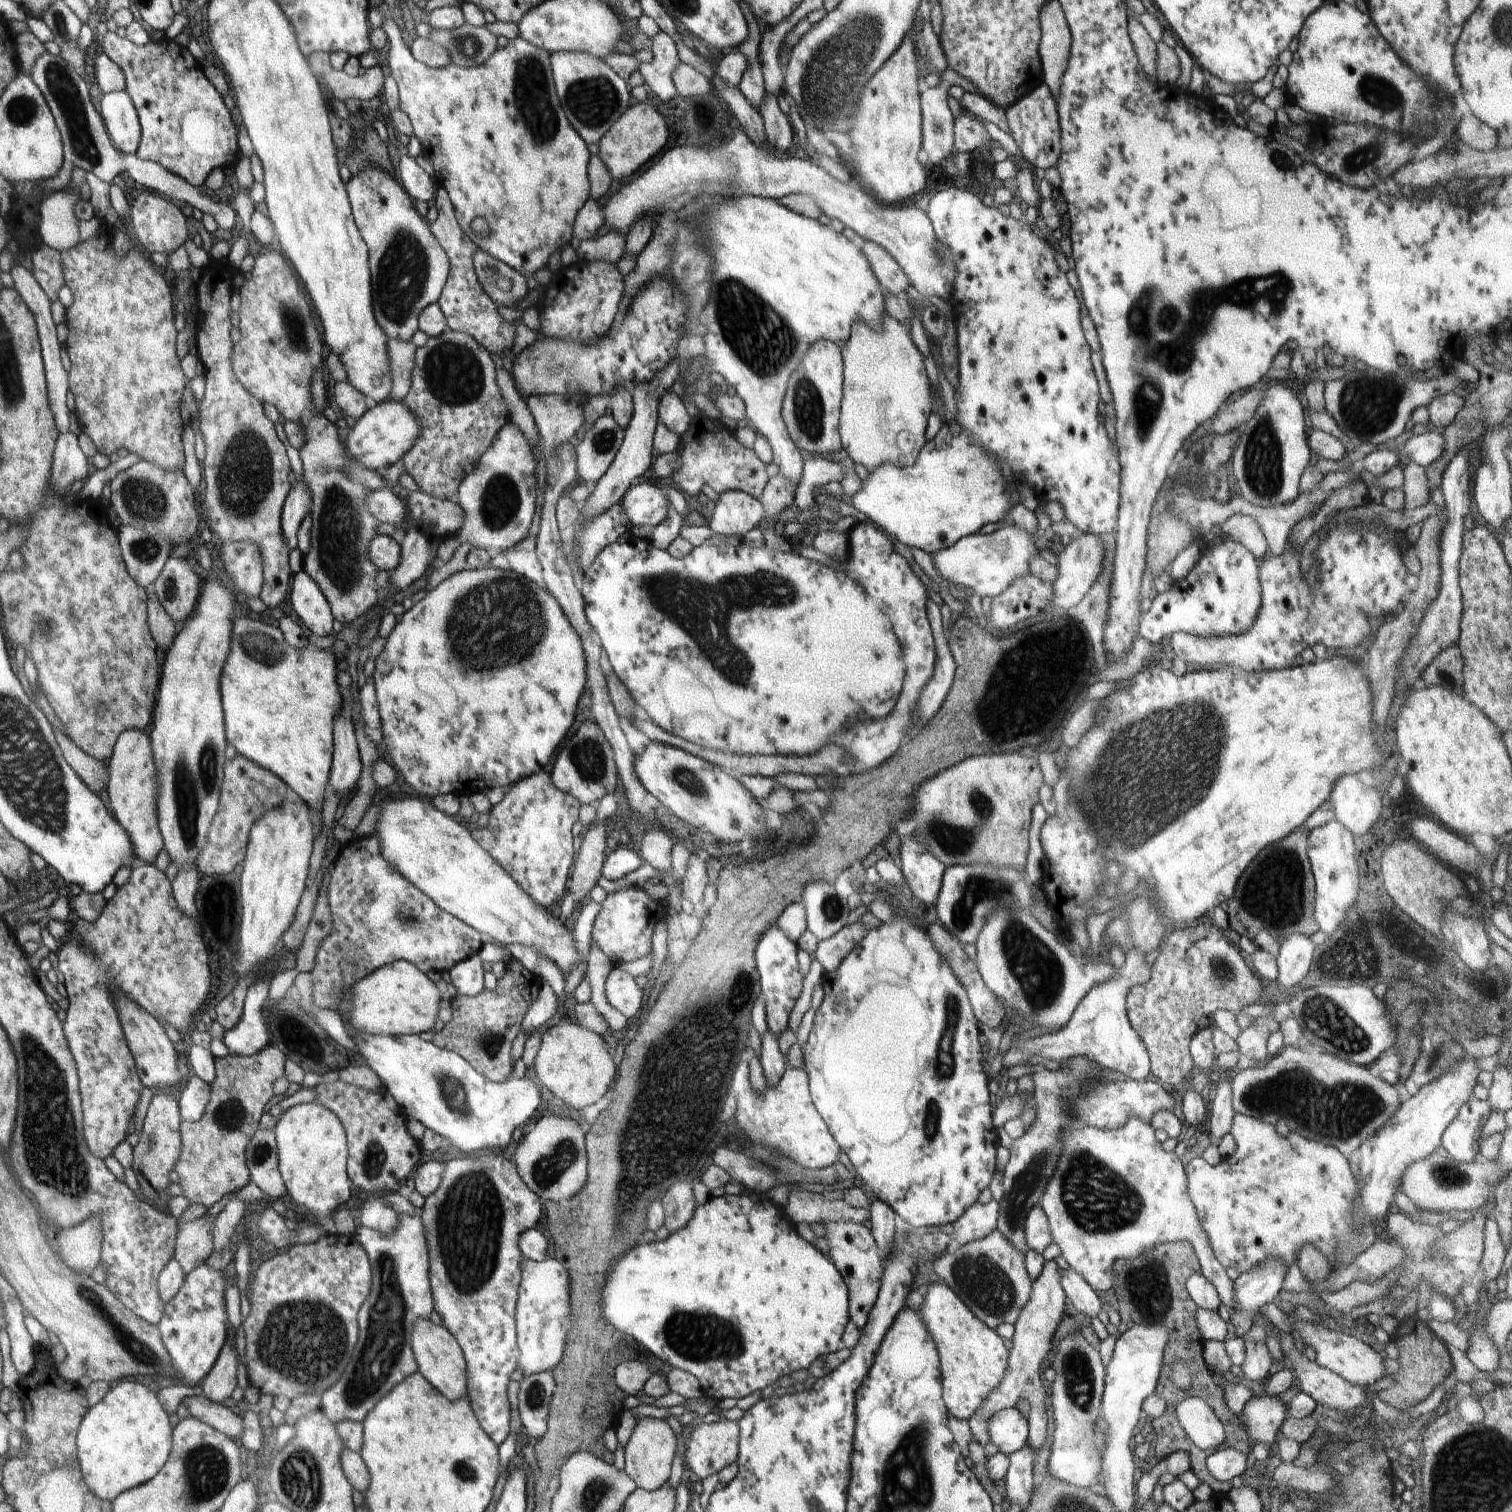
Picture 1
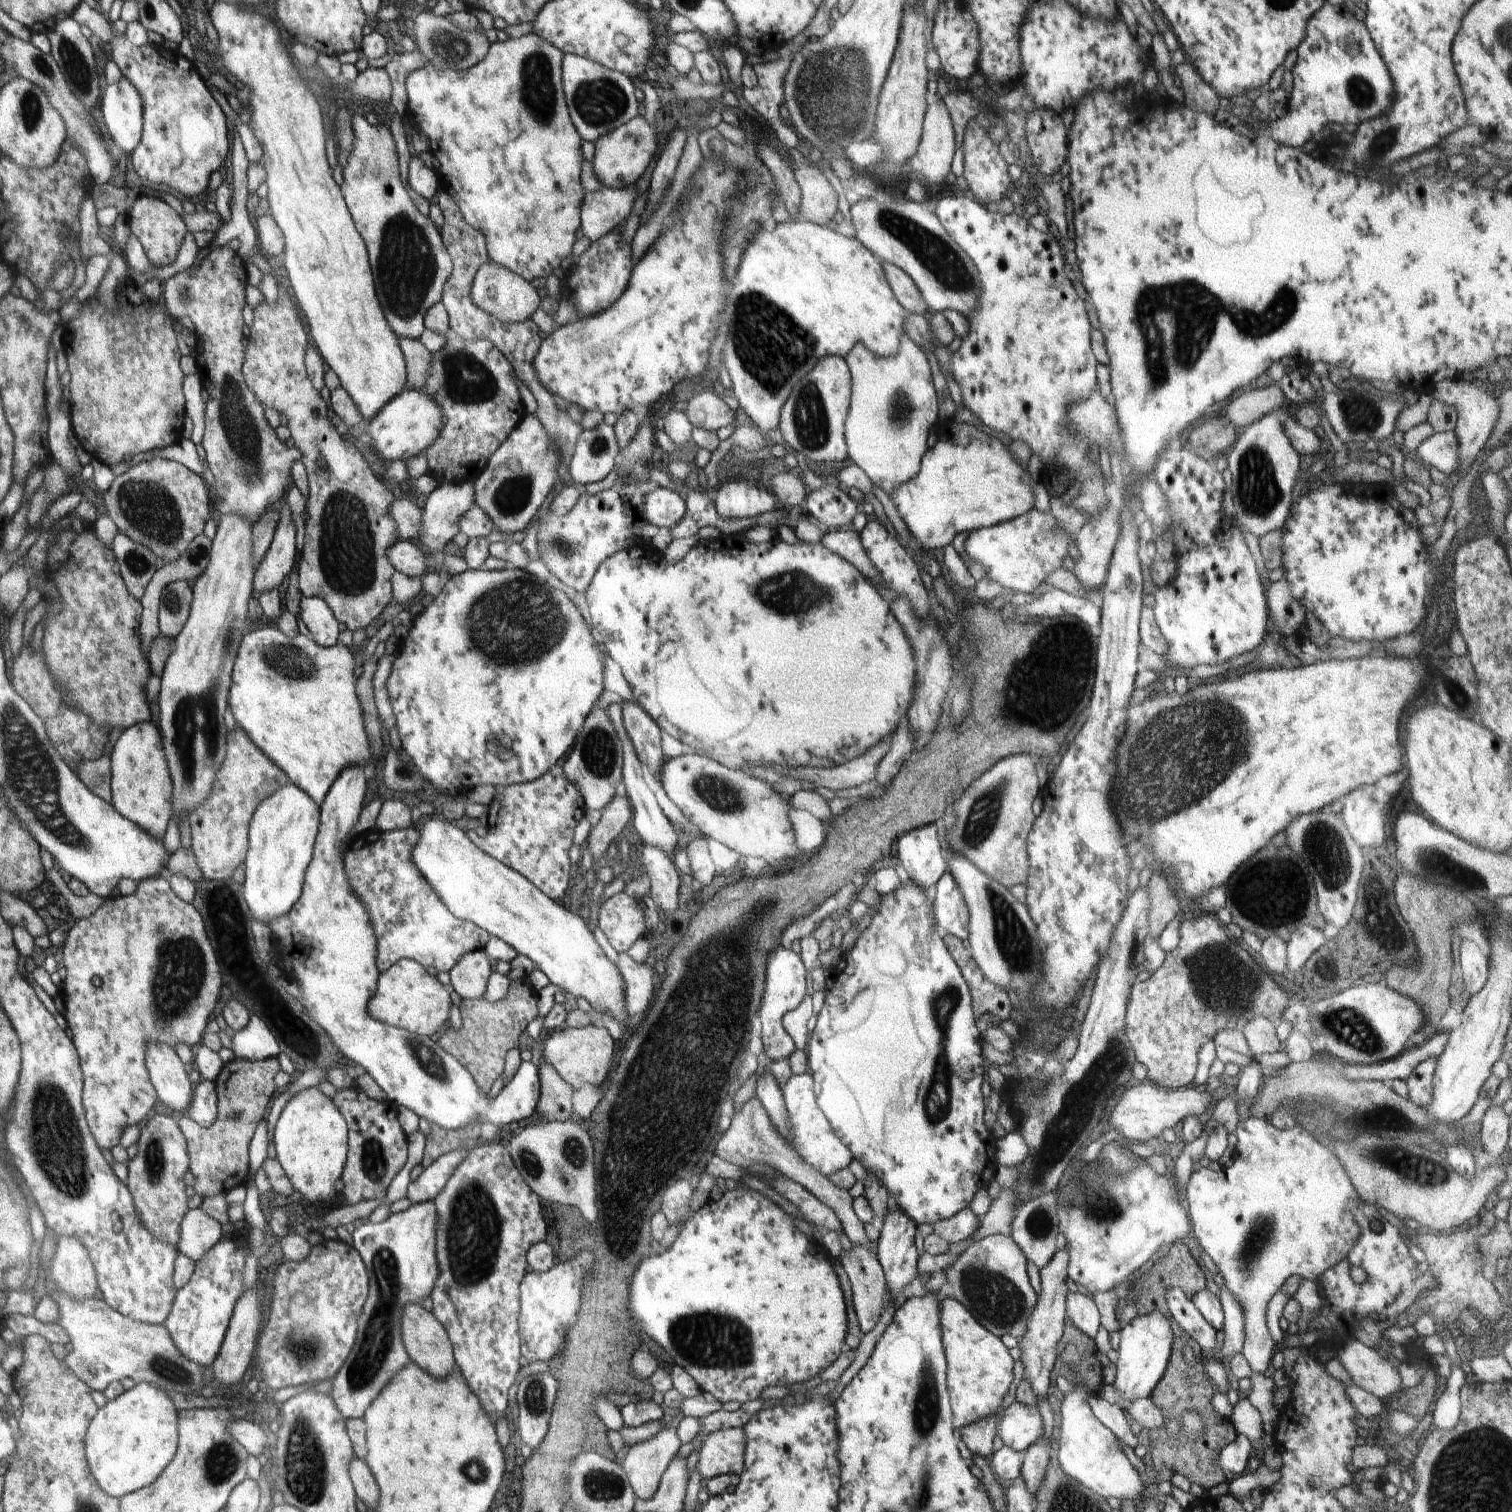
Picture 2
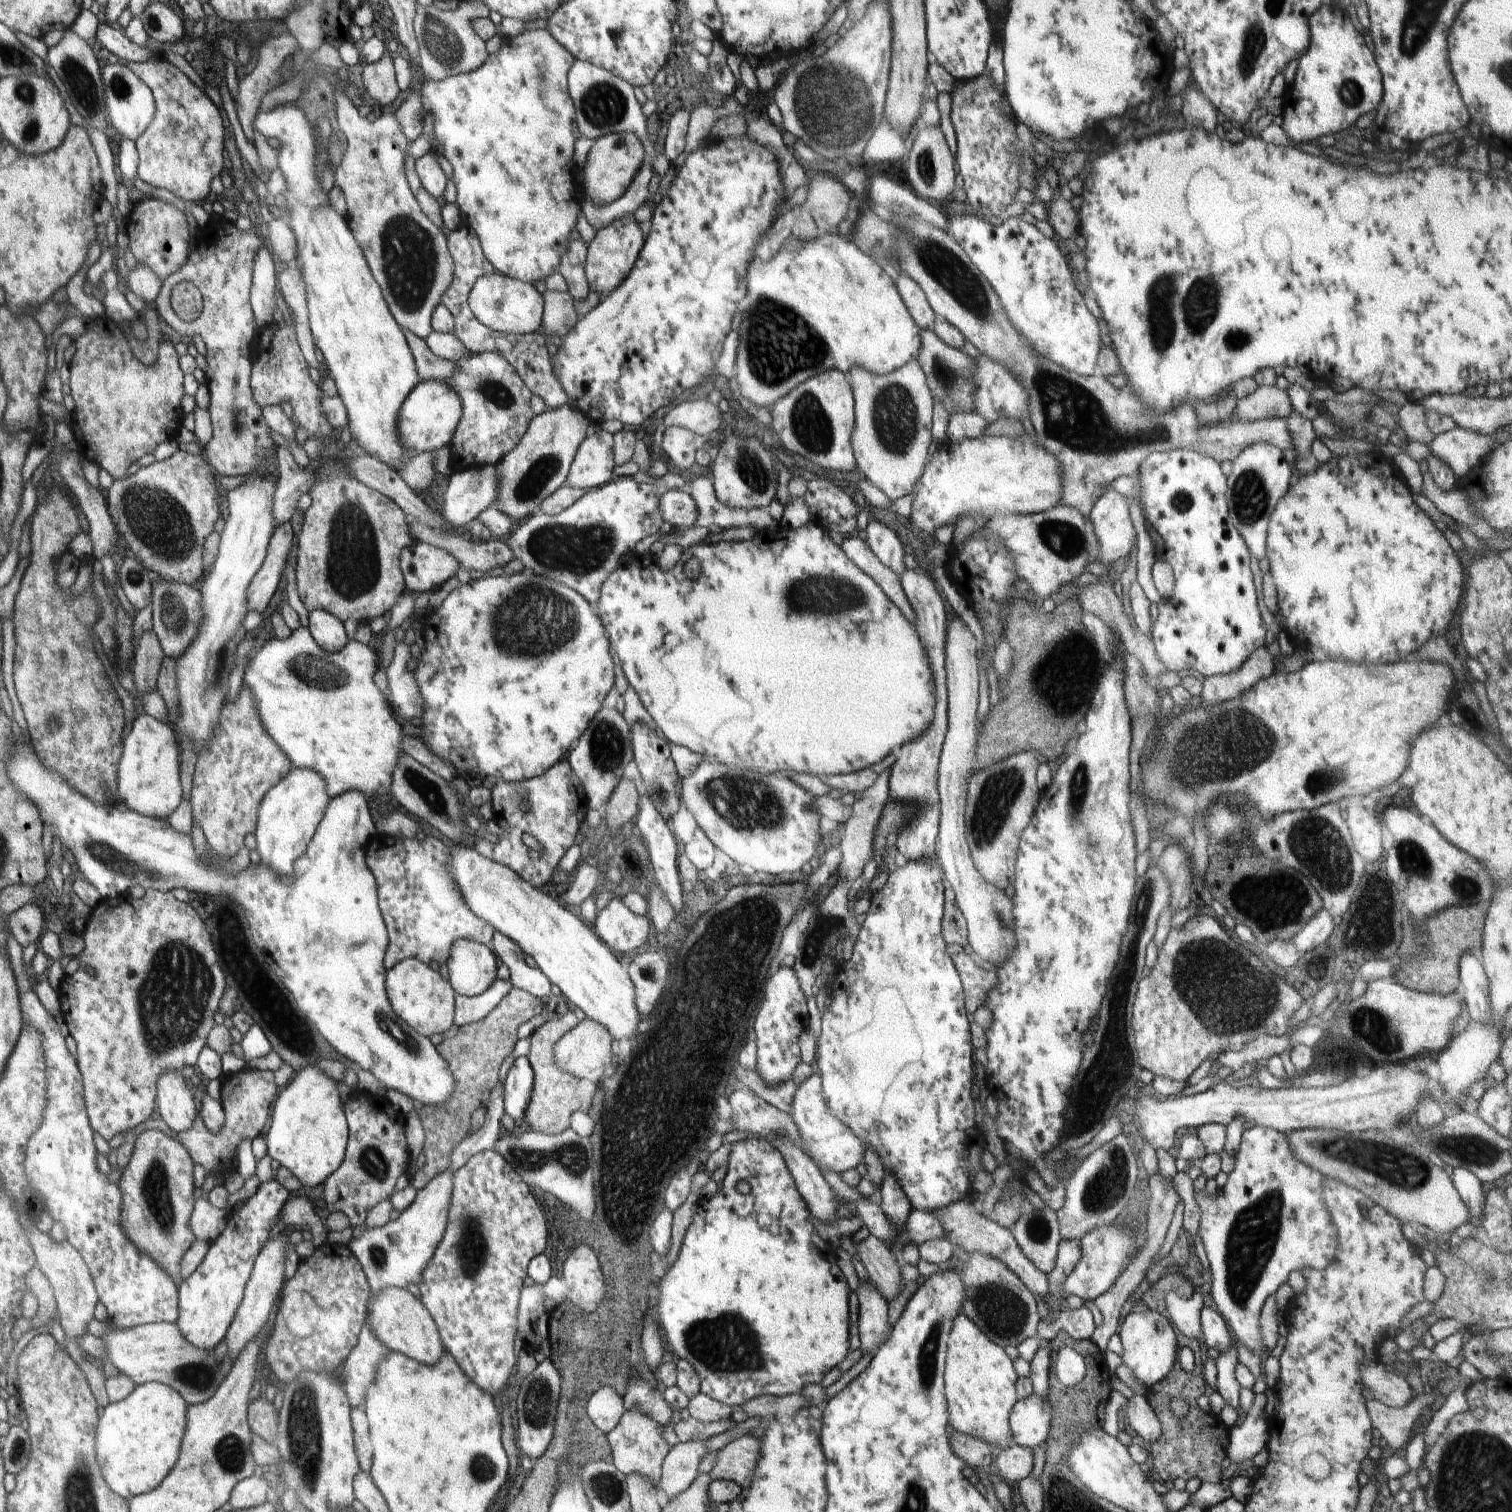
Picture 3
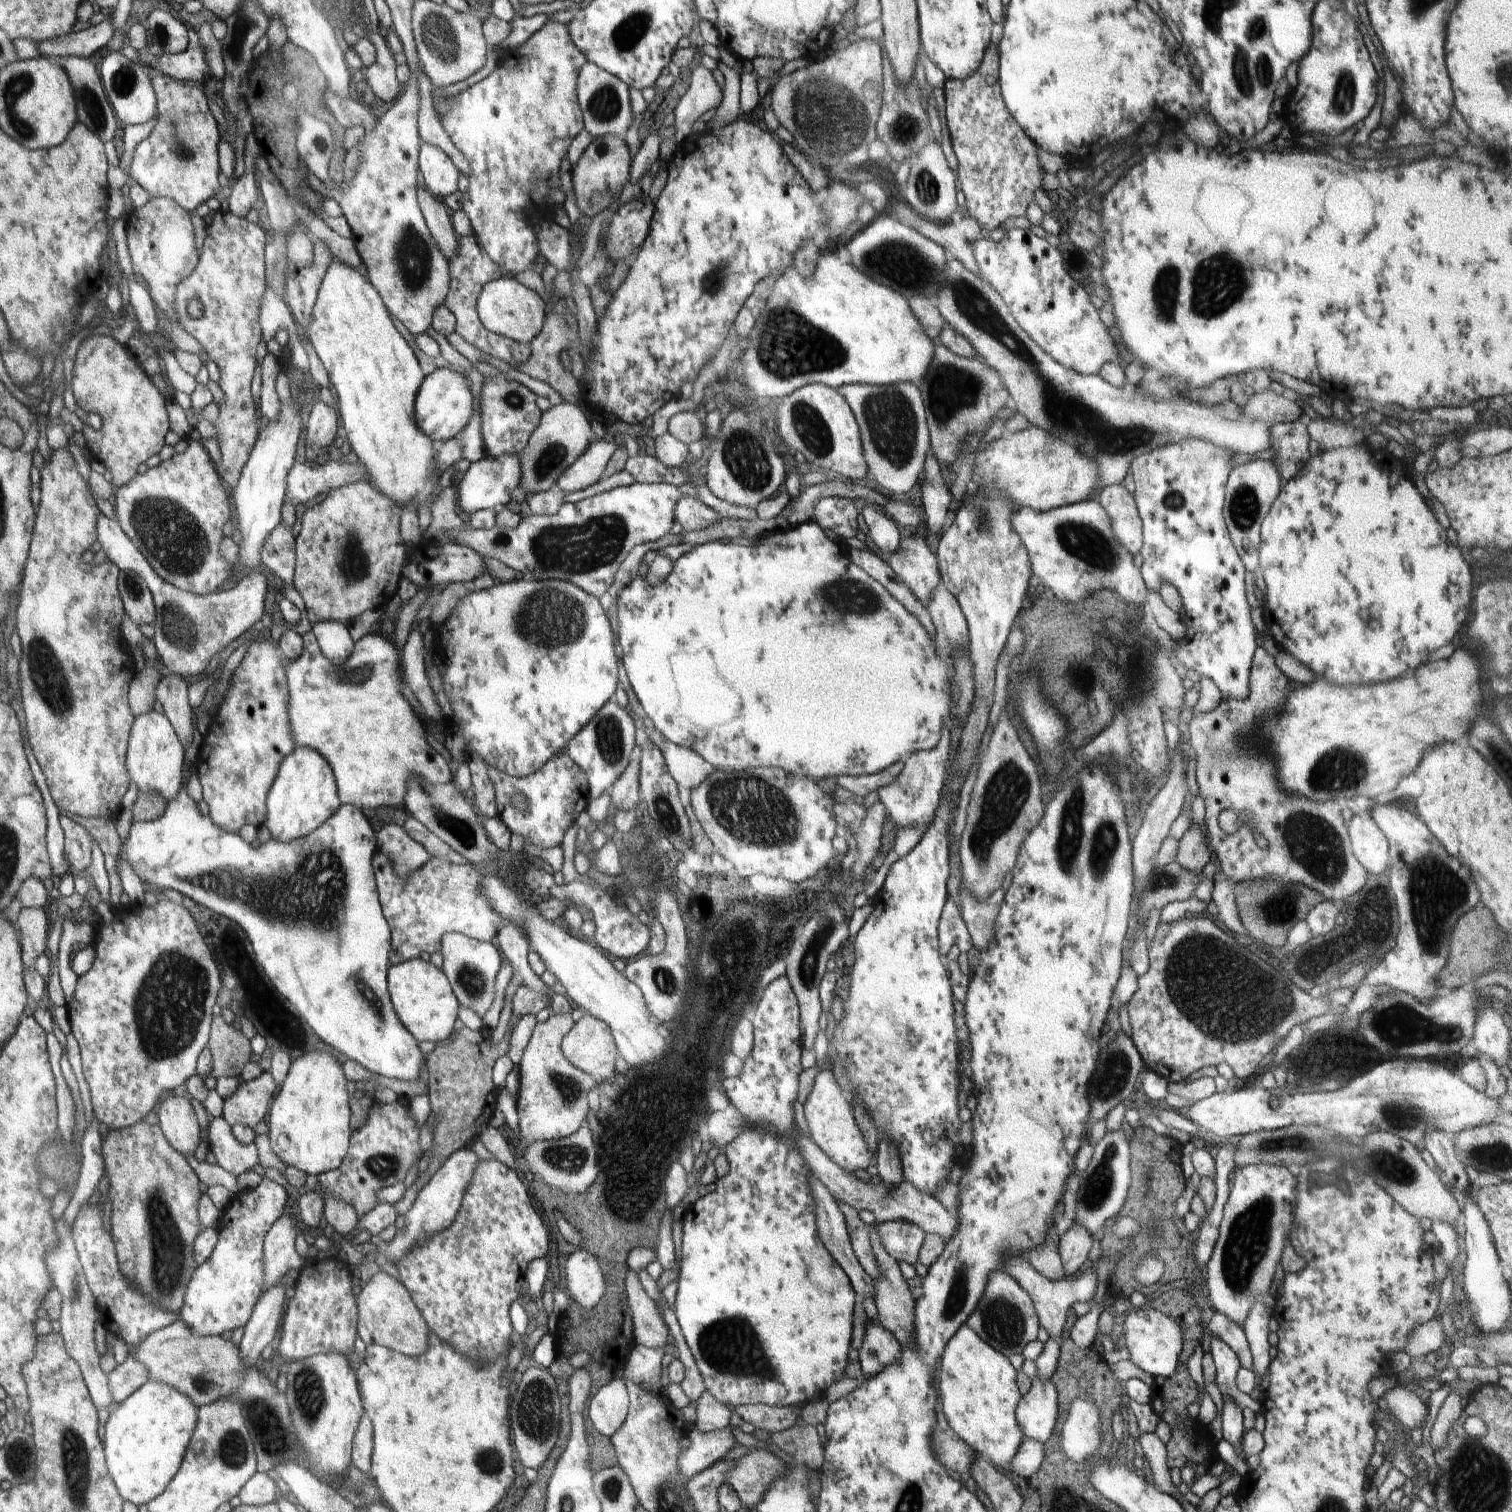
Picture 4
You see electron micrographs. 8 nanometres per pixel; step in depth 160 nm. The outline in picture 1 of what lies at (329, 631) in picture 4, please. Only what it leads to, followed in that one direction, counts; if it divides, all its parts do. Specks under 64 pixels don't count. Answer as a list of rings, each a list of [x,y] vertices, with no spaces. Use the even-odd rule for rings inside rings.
[[[307,572],[293,573],[291,590],[290,604],[307,630],[316,636],[333,634],[333,614],[317,582]]]

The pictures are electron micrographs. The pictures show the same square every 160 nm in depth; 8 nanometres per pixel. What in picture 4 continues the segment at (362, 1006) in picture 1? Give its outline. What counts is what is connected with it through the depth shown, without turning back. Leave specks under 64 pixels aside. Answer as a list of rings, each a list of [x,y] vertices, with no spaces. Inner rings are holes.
[[[418,958],[389,965],[387,987],[399,1021],[418,1042],[442,1042],[453,1033],[461,1004],[457,1001],[446,975],[430,961]]]

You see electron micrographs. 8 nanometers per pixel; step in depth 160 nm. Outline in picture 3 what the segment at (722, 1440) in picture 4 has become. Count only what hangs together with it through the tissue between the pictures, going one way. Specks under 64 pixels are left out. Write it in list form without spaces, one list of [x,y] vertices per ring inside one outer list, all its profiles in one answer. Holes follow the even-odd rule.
[[[686,1441],[671,1447],[661,1468],[660,1488],[670,1497],[684,1492],[699,1475],[699,1464],[706,1456],[705,1441]]]

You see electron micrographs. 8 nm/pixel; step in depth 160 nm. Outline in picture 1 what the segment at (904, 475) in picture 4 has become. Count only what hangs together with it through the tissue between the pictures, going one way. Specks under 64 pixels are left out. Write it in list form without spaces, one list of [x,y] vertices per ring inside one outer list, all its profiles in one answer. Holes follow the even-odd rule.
[[[887,312],[883,318],[883,330],[874,332],[863,322],[851,326],[850,338],[841,348],[843,356],[843,399],[839,416],[841,443],[856,464],[863,464],[869,471],[890,463],[898,468],[915,464],[919,452],[926,444],[924,434],[928,416],[932,410],[931,382],[926,374],[923,356],[913,343],[906,327]]]

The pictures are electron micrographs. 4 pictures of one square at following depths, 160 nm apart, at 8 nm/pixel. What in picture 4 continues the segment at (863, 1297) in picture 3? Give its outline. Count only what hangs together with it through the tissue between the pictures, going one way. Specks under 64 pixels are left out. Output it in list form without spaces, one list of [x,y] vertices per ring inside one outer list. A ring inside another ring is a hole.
[[[868,1318],[864,1343],[859,1349],[859,1363],[866,1379],[876,1376],[881,1370],[901,1357],[900,1343],[877,1320],[871,1324]]]

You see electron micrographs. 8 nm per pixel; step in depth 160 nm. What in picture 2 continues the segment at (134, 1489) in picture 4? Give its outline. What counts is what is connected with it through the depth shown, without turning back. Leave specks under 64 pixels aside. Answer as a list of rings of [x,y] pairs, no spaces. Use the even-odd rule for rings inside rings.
[[[138,1383],[97,1409],[87,1428],[85,1449],[92,1476],[106,1494],[122,1498],[156,1482],[178,1448],[177,1412],[167,1393],[150,1383]]]

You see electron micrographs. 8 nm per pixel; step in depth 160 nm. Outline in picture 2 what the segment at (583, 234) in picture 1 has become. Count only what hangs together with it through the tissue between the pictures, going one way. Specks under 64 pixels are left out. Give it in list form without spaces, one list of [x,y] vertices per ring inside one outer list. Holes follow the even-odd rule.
[[[634,186],[625,189],[604,187],[585,193],[579,234],[586,235],[592,242],[612,231],[630,214],[638,194]]]

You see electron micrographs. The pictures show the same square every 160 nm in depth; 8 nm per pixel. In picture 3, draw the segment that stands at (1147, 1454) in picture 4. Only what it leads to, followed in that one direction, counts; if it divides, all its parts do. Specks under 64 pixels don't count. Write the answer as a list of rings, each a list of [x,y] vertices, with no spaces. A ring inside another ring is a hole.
[[[1134,1394],[1128,1400],[1128,1404],[1122,1409],[1122,1415],[1126,1418],[1129,1431],[1142,1436],[1146,1442],[1156,1442],[1161,1435],[1161,1422],[1154,1414],[1148,1399]]]

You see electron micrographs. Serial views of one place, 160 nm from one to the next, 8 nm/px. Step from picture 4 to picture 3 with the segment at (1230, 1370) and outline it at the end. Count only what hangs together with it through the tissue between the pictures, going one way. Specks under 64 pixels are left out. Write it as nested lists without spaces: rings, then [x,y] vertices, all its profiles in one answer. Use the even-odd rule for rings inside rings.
[[[1203,1306],[1200,1320],[1204,1346],[1207,1349],[1217,1350],[1220,1354],[1230,1351],[1233,1346],[1230,1328],[1218,1312]]]

